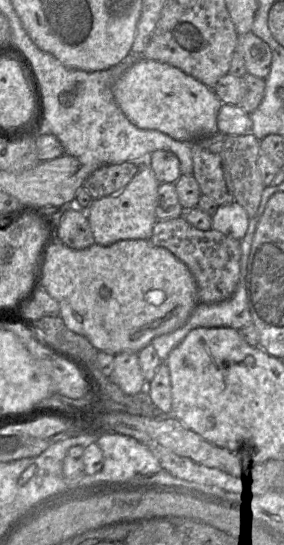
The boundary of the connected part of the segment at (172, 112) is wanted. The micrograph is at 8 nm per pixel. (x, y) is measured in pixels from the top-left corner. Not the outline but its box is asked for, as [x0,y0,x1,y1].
[113,58,223,142]

